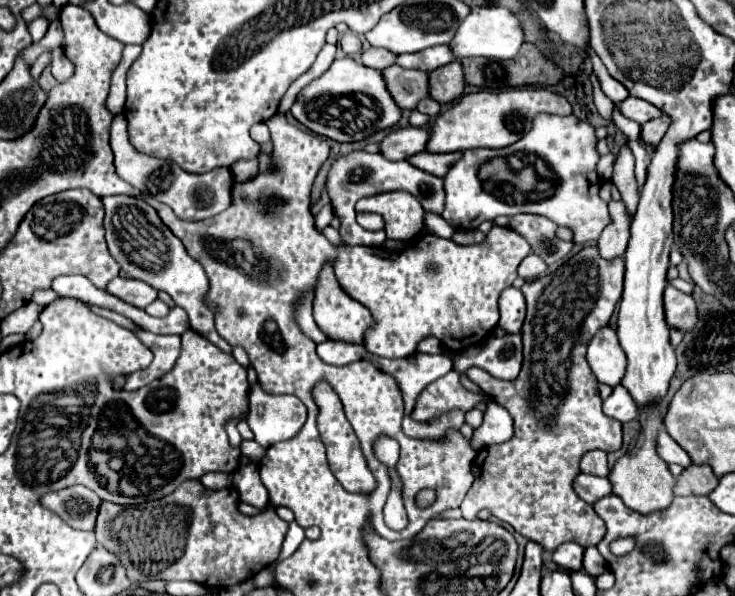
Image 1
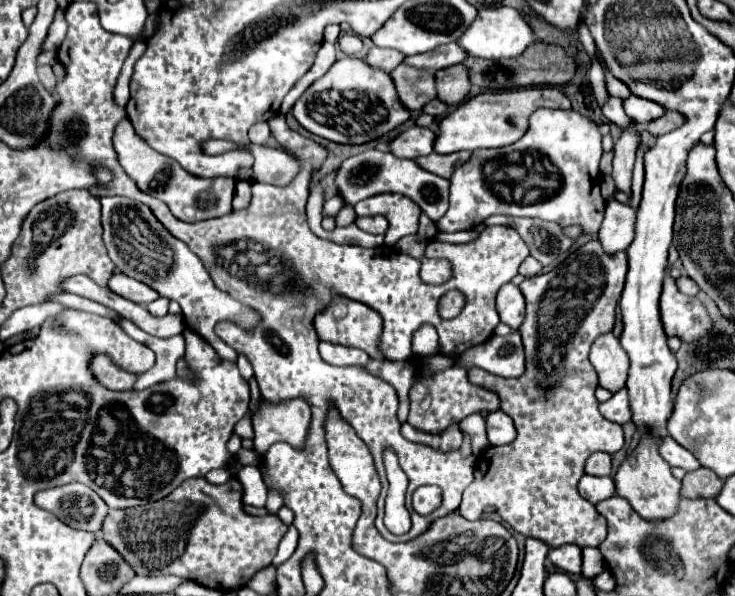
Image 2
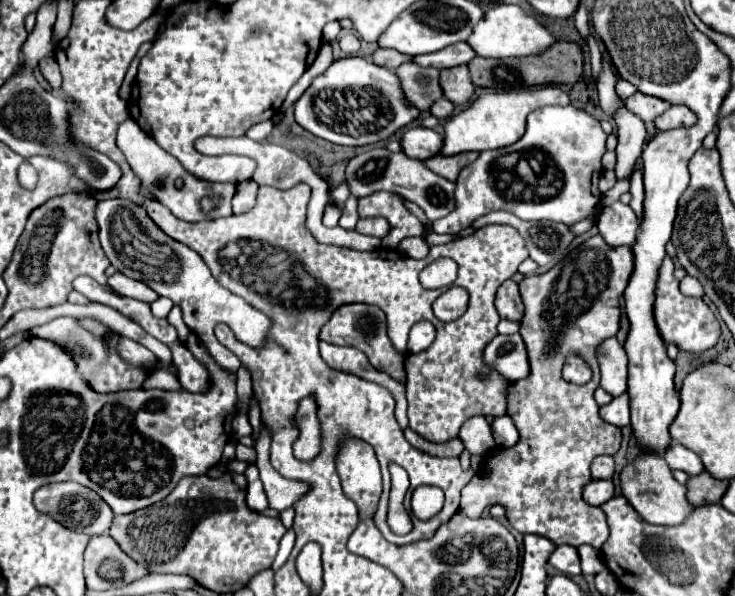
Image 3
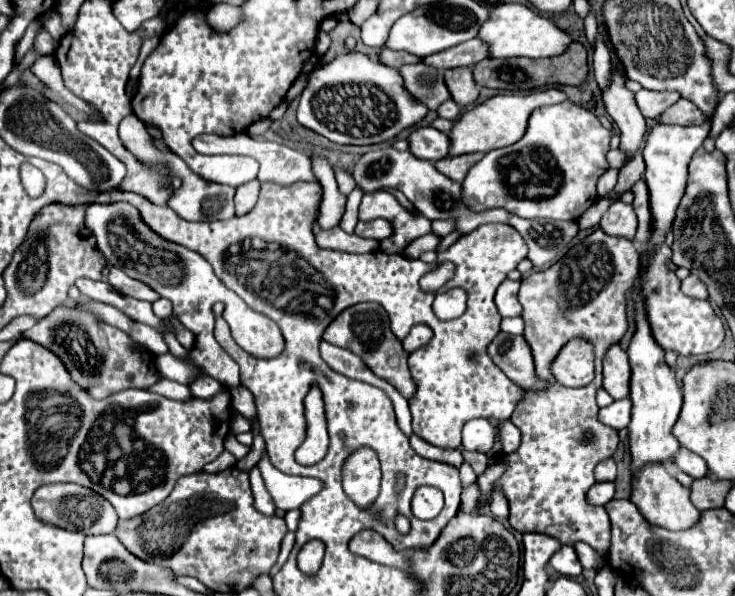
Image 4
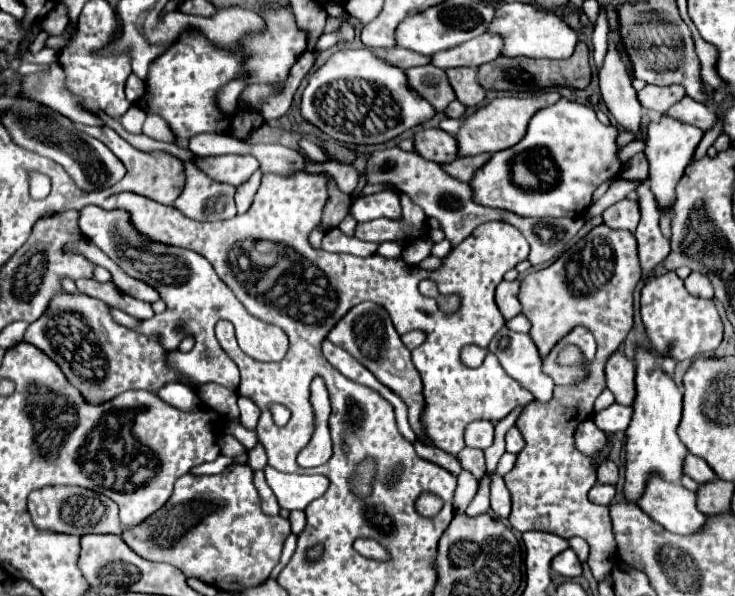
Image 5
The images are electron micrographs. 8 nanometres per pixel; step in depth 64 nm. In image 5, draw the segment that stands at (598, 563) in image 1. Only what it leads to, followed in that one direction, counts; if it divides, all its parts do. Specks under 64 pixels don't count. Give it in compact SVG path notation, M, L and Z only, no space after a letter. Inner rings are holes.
M574 536L572 540L570 540L570 548L580 556L580 560L582 562L586 562L586 558L588 558L588 552L590 552L590 548L588 548L588 542L584 542L582 538L578 538L578 536Z

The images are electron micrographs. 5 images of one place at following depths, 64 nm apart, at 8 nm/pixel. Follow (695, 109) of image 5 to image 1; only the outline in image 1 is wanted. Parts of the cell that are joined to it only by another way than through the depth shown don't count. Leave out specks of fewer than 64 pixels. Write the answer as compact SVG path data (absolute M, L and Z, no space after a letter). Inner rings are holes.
M664 114L660 118L650 120L648 124L642 126L642 140L656 146L662 140L662 136L666 134L666 130L668 130L670 124L672 124L672 118L670 116L664 116Z

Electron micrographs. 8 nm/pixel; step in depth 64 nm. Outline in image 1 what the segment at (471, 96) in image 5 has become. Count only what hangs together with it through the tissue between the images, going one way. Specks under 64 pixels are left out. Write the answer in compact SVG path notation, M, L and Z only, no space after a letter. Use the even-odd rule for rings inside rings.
M450 62L430 74L430 96L440 104L458 100L464 94L464 86L466 82L460 62Z

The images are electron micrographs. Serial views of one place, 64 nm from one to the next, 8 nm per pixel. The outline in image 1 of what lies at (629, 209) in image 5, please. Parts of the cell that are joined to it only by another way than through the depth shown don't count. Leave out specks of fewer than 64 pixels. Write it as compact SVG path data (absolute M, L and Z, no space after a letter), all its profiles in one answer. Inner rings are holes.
M614 200L608 202L608 210L610 210L610 224L608 228L604 228L596 244L600 248L602 258L612 260L626 252L632 216L628 216L628 210L624 208L622 202L614 202Z

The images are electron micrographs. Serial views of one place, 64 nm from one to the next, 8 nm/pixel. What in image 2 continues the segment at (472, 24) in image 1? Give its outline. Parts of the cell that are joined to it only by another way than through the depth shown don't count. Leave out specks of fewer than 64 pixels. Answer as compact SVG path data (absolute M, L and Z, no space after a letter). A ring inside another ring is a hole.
M496 6L496 8L486 8L480 10L472 26L464 32L464 36L458 40L458 44L468 50L470 56L480 56L480 58L516 58L520 56L528 46L536 44L536 32L532 30L530 22L522 18L522 14L516 8L510 6Z

